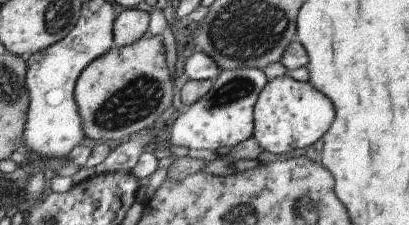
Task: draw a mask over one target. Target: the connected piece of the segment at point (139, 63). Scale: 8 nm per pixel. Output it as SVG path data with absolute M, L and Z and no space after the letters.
M146 35L124 47L113 46L100 57L93 59L78 74L73 87L73 98L83 137L112 145L140 130L159 125L160 113L171 104L172 89L161 36Z

